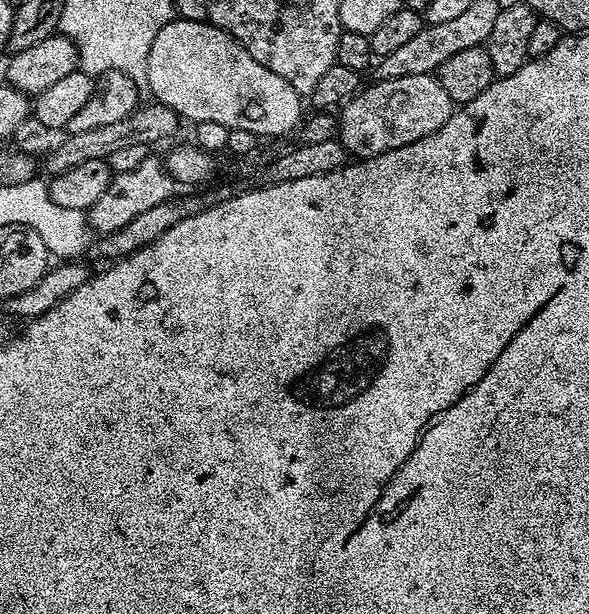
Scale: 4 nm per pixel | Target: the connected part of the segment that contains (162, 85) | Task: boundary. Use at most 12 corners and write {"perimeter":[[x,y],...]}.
{"perimeter":[[174,17],[148,94],[182,120],[245,119],[249,87],[285,87],[233,35]]}

